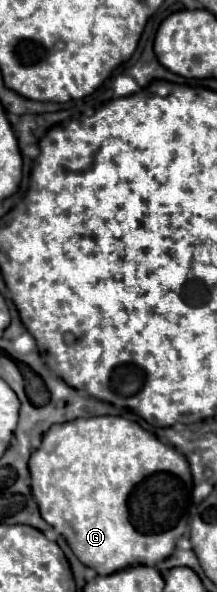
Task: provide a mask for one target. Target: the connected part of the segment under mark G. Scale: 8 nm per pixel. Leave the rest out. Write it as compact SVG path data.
M91 416L51 426L41 448L33 452L29 470L43 520L61 532L75 556L97 574L105 576L139 564L155 566L171 556L175 542L187 530L185 514L193 490L187 458L123 416Z

